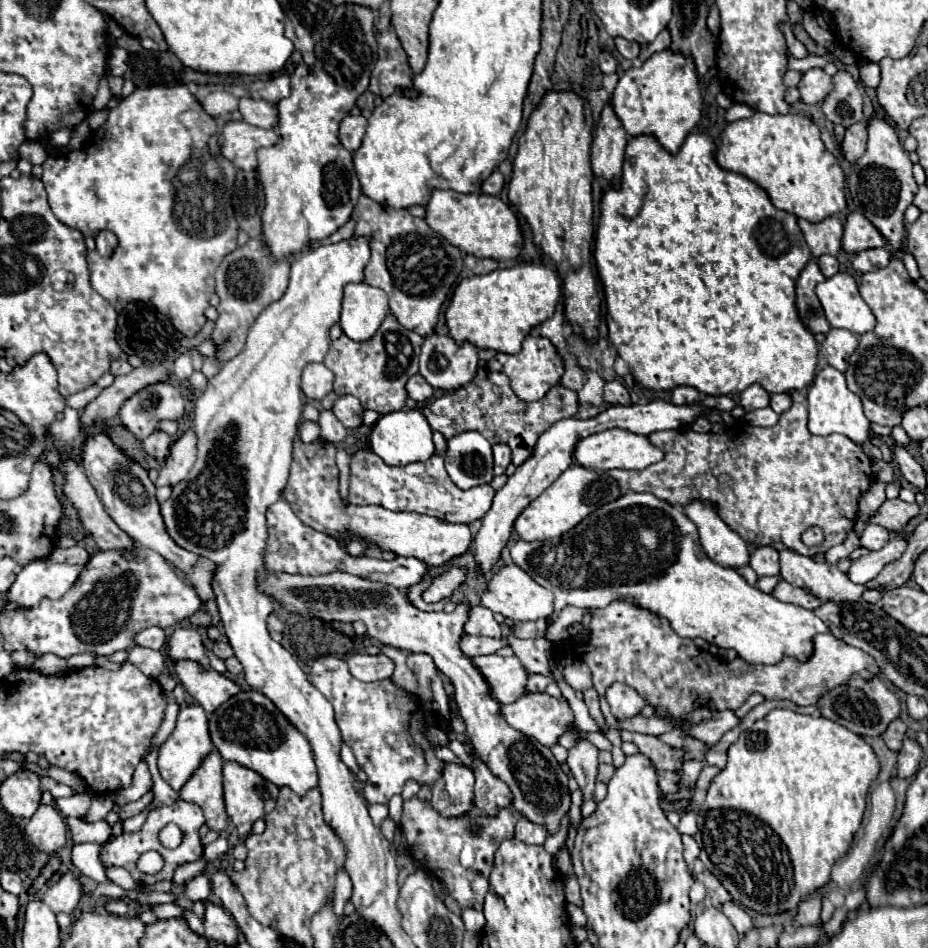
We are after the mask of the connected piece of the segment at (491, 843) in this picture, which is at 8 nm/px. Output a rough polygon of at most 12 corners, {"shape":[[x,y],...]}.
{"shape":[[404,802],[400,828],[420,868],[462,908],[482,910],[516,816],[446,818]]}

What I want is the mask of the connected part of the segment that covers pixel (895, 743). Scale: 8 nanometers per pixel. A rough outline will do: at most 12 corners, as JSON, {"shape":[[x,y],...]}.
{"shape":[[900,718],[888,724],[882,734],[888,748],[898,752],[906,736]]}

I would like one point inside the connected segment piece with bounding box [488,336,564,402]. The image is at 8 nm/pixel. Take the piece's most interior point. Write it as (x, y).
(537, 367)

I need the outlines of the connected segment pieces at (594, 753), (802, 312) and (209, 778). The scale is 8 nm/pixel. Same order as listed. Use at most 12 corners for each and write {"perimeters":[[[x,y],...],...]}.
{"perimeters":[[[578,738],[568,750],[568,766],[584,792],[582,816],[592,800],[598,776],[598,748]],[[814,260],[796,280],[796,310],[812,334],[830,330],[814,292],[826,278]],[[216,750],[182,786],[206,826],[226,830],[222,758]]]}

